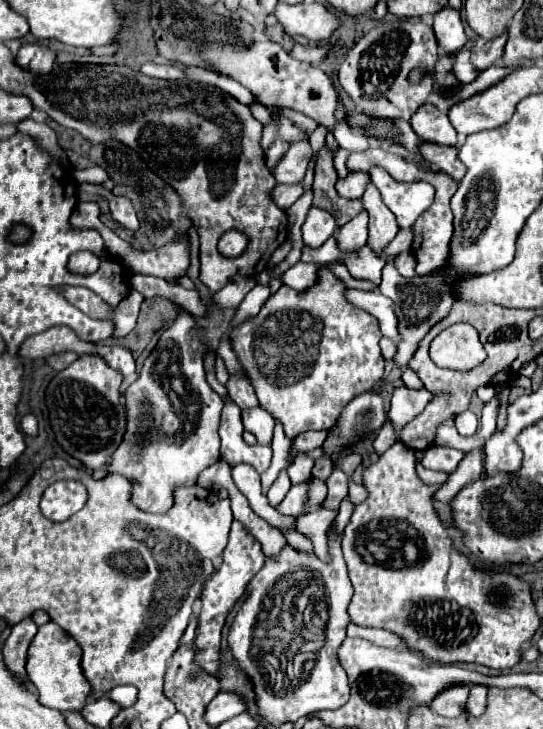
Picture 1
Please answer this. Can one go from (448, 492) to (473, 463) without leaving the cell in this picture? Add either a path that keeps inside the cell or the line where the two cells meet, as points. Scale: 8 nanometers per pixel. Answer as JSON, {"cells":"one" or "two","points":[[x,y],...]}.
{"cells":"one","points":[[461,478]]}

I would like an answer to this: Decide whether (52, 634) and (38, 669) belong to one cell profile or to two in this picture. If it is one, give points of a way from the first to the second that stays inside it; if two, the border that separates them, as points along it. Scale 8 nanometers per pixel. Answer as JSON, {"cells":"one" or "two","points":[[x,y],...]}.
{"cells":"one","points":[[44,652]]}

